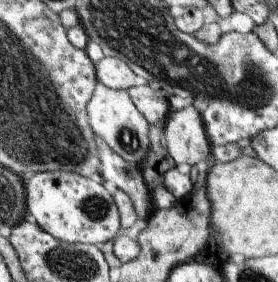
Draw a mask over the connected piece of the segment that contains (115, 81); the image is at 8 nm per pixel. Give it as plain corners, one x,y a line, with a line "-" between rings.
104,58
94,63
95,74
98,82
111,89
124,89
136,86
140,81
135,72
119,59

